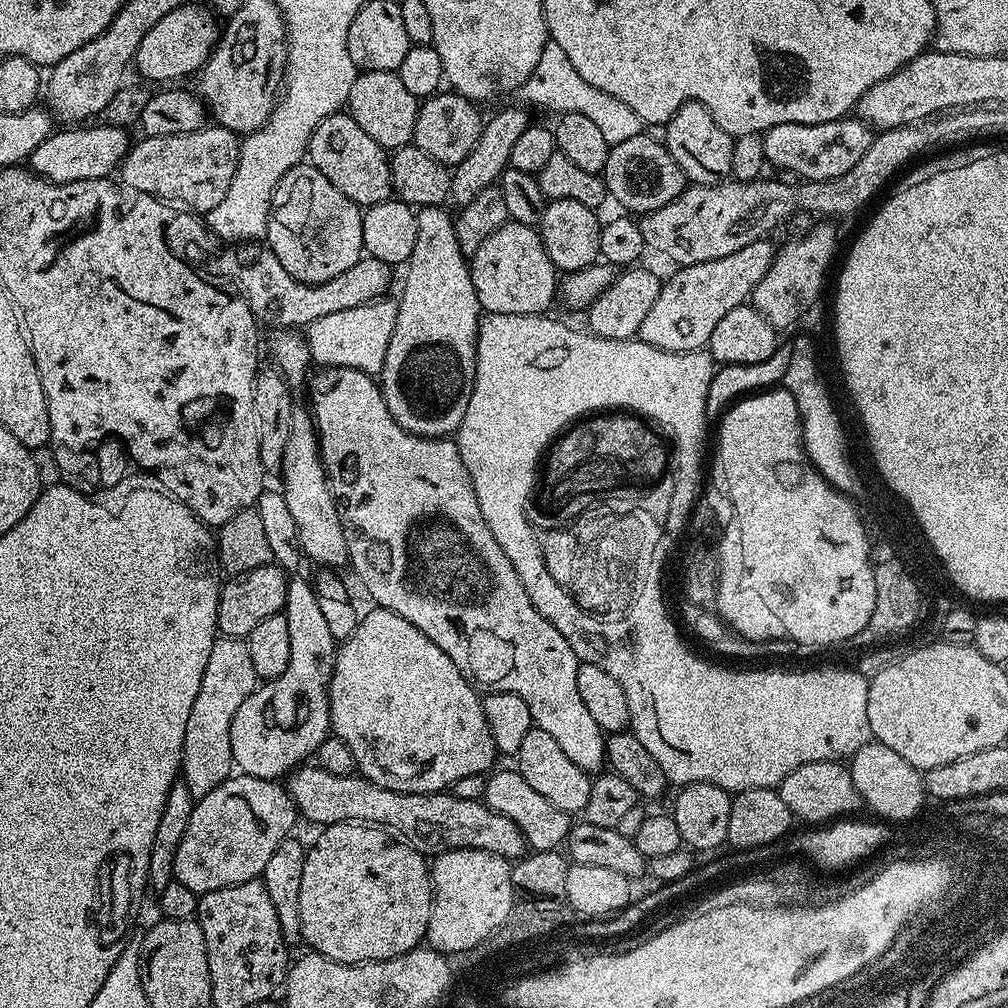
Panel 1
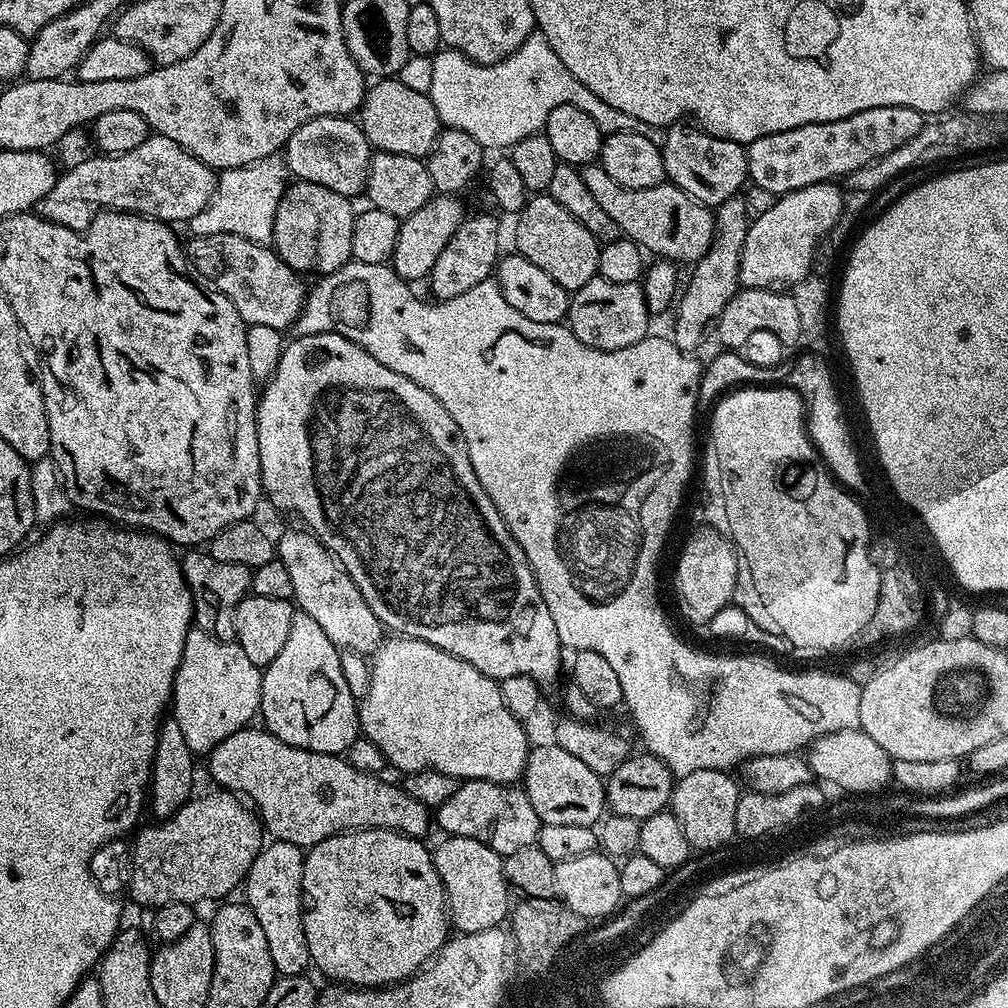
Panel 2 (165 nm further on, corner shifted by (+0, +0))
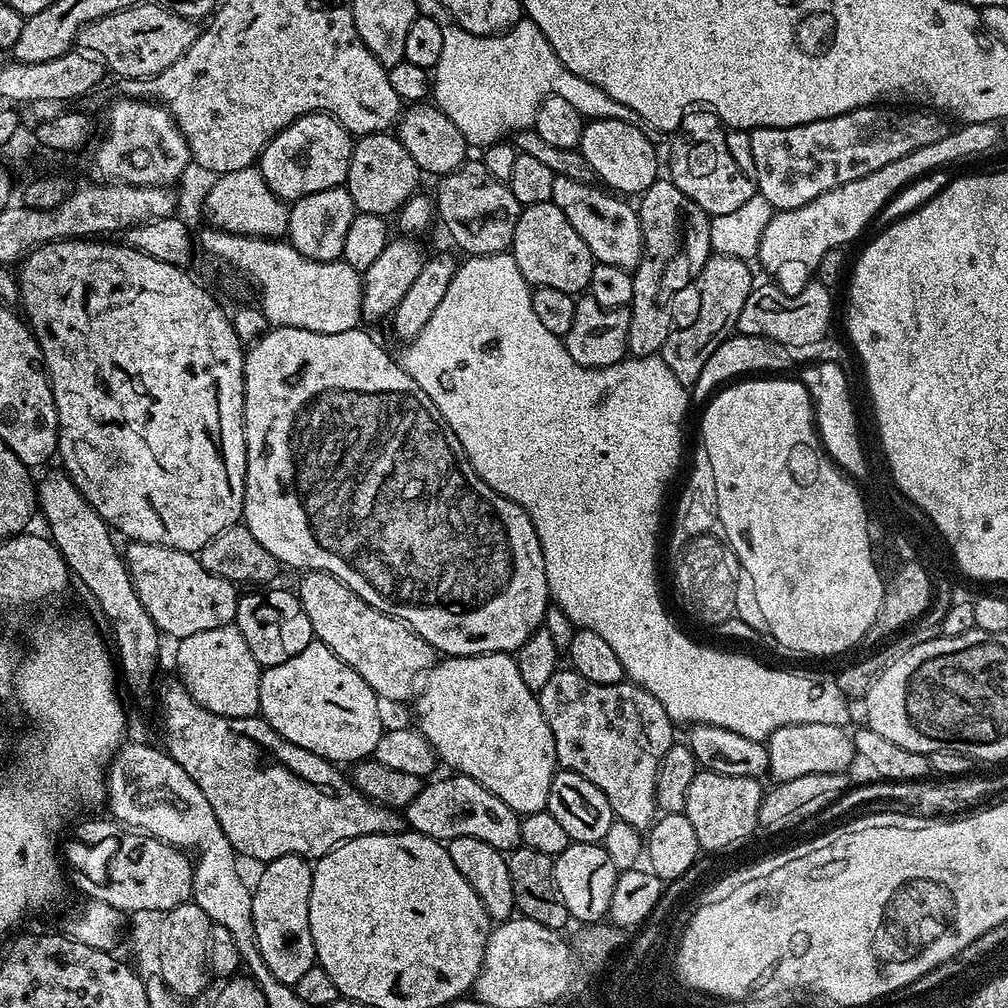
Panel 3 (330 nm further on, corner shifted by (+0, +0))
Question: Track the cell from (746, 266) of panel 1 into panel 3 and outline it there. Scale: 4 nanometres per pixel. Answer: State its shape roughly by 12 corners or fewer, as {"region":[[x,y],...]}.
{"region":[[961,123],[785,212],[758,261],[798,294],[822,254],[858,239],[884,203],[935,168],[1001,143],[996,124]]}

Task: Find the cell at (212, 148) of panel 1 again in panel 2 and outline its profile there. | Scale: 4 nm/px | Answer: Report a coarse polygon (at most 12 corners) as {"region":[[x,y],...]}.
{"region":[[165,136],[61,171],[35,211],[76,228],[76,200],[190,222],[218,176]]}

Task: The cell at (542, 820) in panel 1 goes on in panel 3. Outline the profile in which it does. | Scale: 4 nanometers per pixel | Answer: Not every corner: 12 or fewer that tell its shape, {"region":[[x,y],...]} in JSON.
{"region":[[474,778],[425,783],[411,831],[521,847],[521,817]]}

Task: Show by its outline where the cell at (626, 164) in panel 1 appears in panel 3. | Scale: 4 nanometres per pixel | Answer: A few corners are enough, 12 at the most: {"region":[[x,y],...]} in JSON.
{"region":[[588,120],[579,149],[616,194],[662,172],[657,145],[630,122]]}

